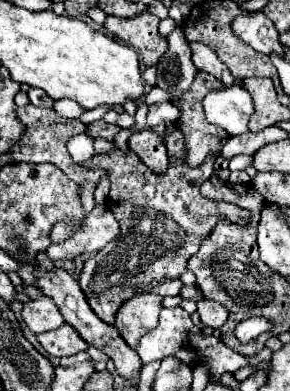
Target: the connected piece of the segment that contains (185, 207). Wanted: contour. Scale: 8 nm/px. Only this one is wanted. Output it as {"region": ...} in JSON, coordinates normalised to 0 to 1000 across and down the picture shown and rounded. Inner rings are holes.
{"region":[[[597,317],[590,338],[569,348],[569,373],[597,399],[583,399],[583,430],[562,445],[528,445],[459,389],[424,394],[403,373],[383,394],[334,394],[286,419],[341,425],[383,445],[383,491],[362,522],[397,547],[417,583],[410,604],[307,660],[272,701],[272,731],[293,747],[314,793],[369,829],[390,829],[397,798],[452,757],[493,752],[562,716],[617,711],[617,701],[645,691],[652,660],[686,639],[700,609],[728,598],[748,568],[790,563],[845,578],[859,563],[848,537],[828,532],[824,547],[810,522],[741,517],[686,491],[686,465],[734,450],[748,399],[714,399],[714,409],[679,430],[645,425],[638,348],[610,317]],[[397,517],[410,517],[424,537],[410,537]]]}

